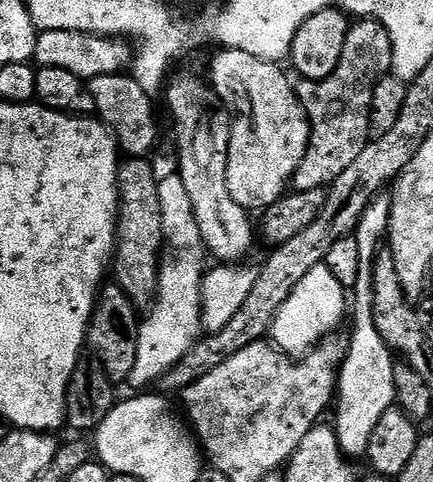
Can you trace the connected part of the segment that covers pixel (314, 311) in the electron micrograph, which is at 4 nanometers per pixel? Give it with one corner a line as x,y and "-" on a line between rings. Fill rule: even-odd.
322,265
313,268
304,279
298,283
298,288
290,292
286,304
278,312
270,331
271,341
276,349
289,356
303,356
310,348
315,348
325,341
324,338
340,321
345,321
346,306
344,310
344,297
346,291
330,272
328,266

